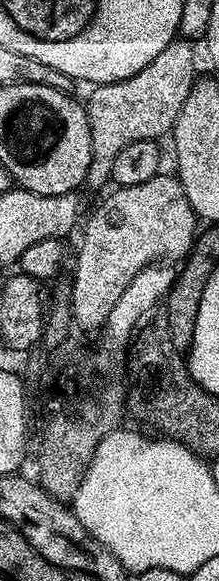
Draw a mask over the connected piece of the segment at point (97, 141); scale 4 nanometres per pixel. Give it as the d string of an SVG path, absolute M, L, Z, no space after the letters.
M175 39L148 67L136 71L128 79L113 81L107 85L93 86L89 91L90 102L85 102L86 118L92 135L92 161L85 179L87 186L98 189L110 181L112 163L116 155L131 143L158 141L169 134L176 123L176 115L188 99L196 80L194 73L194 49L189 40Z

